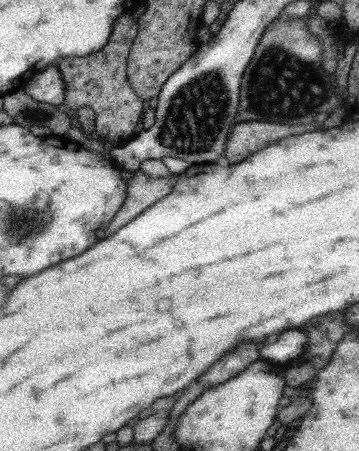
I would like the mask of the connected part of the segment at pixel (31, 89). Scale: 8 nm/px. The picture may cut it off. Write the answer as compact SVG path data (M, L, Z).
M51 65L35 74L29 83L25 84L24 91L43 103L57 106L66 103L66 84L57 65L55 67Z

